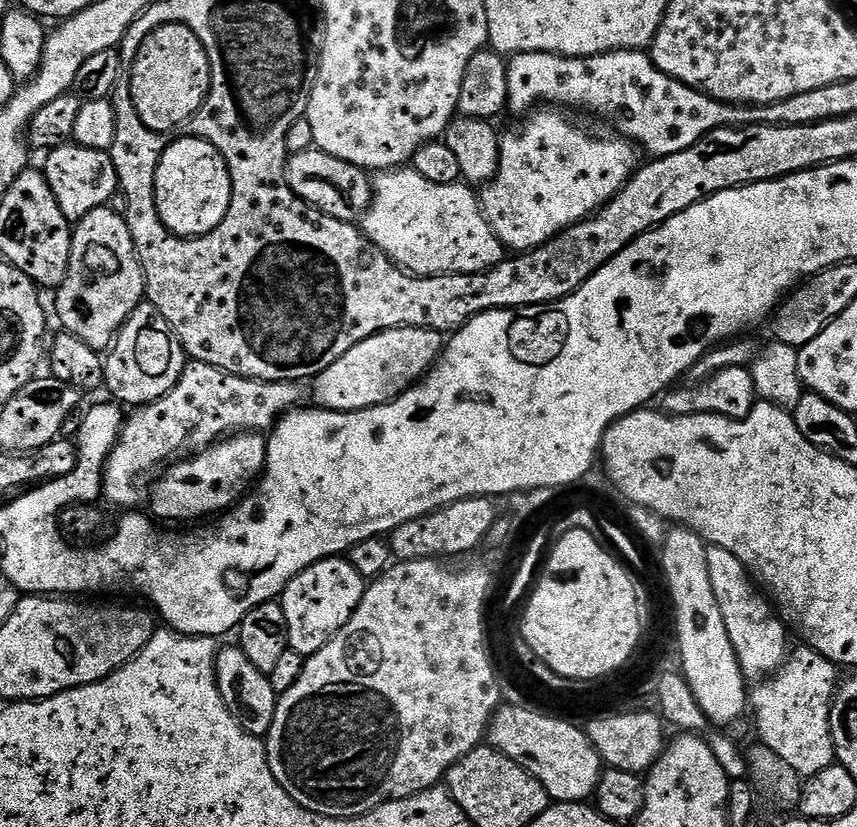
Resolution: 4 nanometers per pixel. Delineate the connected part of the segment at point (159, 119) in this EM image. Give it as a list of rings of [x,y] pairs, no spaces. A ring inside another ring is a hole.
[[[167,24],[150,33],[142,42],[135,60],[131,61],[130,76],[131,72],[132,108],[136,111],[135,119],[152,132],[168,134],[171,128],[176,128],[179,124],[187,125],[196,113],[209,103],[212,92],[212,63],[198,34],[194,34],[194,30],[190,30],[184,24]]]

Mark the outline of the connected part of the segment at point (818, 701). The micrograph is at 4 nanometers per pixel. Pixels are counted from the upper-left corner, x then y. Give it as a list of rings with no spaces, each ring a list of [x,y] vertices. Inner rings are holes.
[[[807,646],[789,655],[784,667],[759,681],[749,695],[759,741],[785,760],[798,775],[818,774],[835,761],[829,714],[838,687],[837,665]]]

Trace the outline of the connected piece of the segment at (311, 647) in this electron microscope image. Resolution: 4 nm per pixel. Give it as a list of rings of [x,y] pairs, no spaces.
[[[336,554],[329,560],[317,560],[309,568],[302,568],[290,583],[284,585],[282,593],[288,647],[306,658],[322,650],[322,646],[332,640],[337,630],[350,622],[362,602],[365,587],[362,574],[358,574],[358,570],[354,570],[346,558]]]

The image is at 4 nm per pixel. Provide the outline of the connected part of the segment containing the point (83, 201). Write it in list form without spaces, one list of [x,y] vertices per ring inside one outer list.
[[[69,142],[51,149],[42,165],[46,182],[50,182],[50,190],[54,190],[54,198],[58,198],[58,206],[62,214],[66,214],[69,222],[86,218],[90,210],[98,210],[111,205],[112,195],[117,195],[120,179],[114,170],[111,151],[90,150],[86,146]]]

